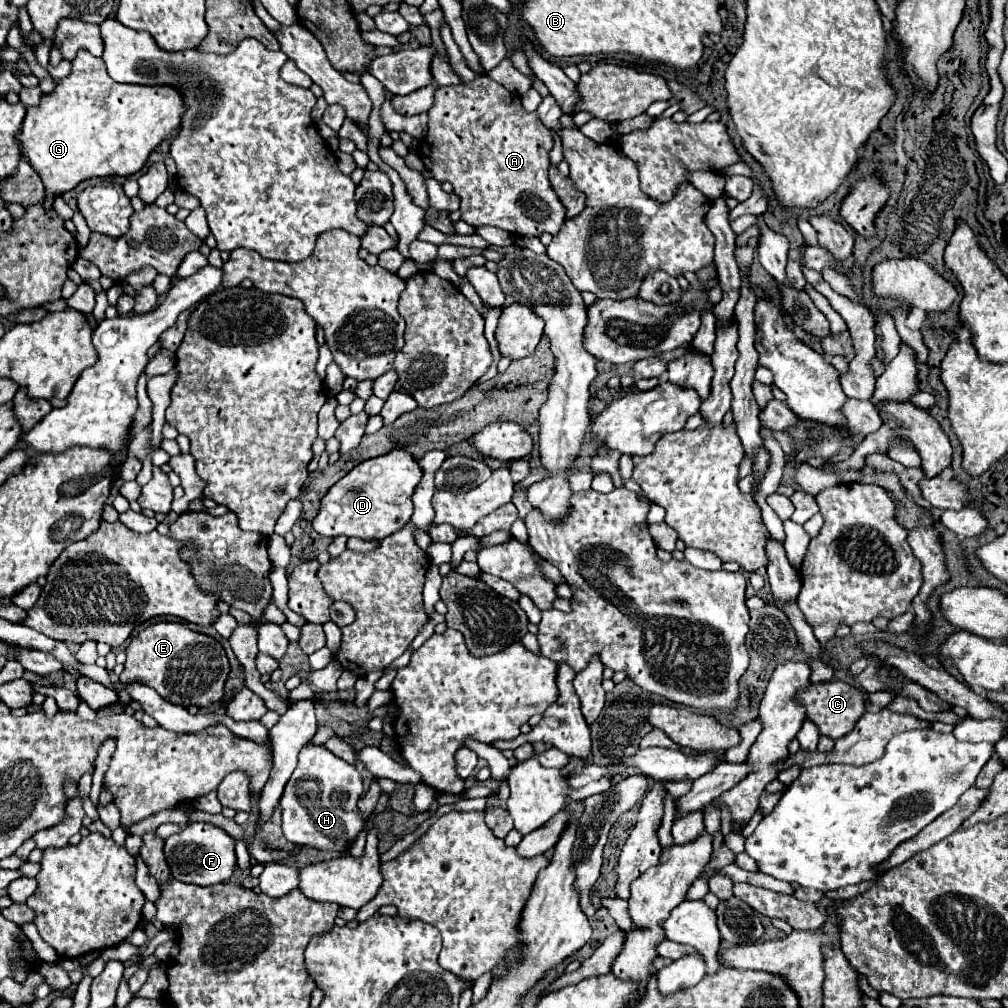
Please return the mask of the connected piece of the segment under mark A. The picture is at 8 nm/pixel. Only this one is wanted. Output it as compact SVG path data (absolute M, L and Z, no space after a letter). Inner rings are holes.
M477 76L473 82L441 86L435 92L435 106L429 110L429 132L419 154L435 180L453 184L455 194L461 198L461 214L467 224L477 228L497 226L513 236L539 236L543 232L555 236L567 218L547 178L551 148L553 136L549 128L543 126L537 112L525 112L517 94L505 90L487 76Z

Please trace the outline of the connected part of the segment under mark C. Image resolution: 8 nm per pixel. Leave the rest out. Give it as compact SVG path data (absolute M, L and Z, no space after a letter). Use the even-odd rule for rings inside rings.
M825 682L825 684L811 684L809 690L803 690L799 702L807 708L807 718L819 728L823 736L841 738L853 730L855 722L865 714L865 696L861 690L849 686L847 682Z

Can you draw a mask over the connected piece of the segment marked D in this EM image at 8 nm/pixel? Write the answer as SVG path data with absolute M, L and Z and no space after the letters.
M395 448L385 456L365 460L333 484L325 498L321 498L319 514L311 520L313 530L327 538L343 534L363 540L383 540L409 522L413 514L411 496L421 476L423 472L419 464L407 454L407 450Z

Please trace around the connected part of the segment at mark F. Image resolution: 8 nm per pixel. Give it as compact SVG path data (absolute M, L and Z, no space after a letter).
M189 822L179 834L169 836L165 840L165 858L175 880L197 886L213 886L225 882L231 878L237 866L235 840L225 830L205 822Z

